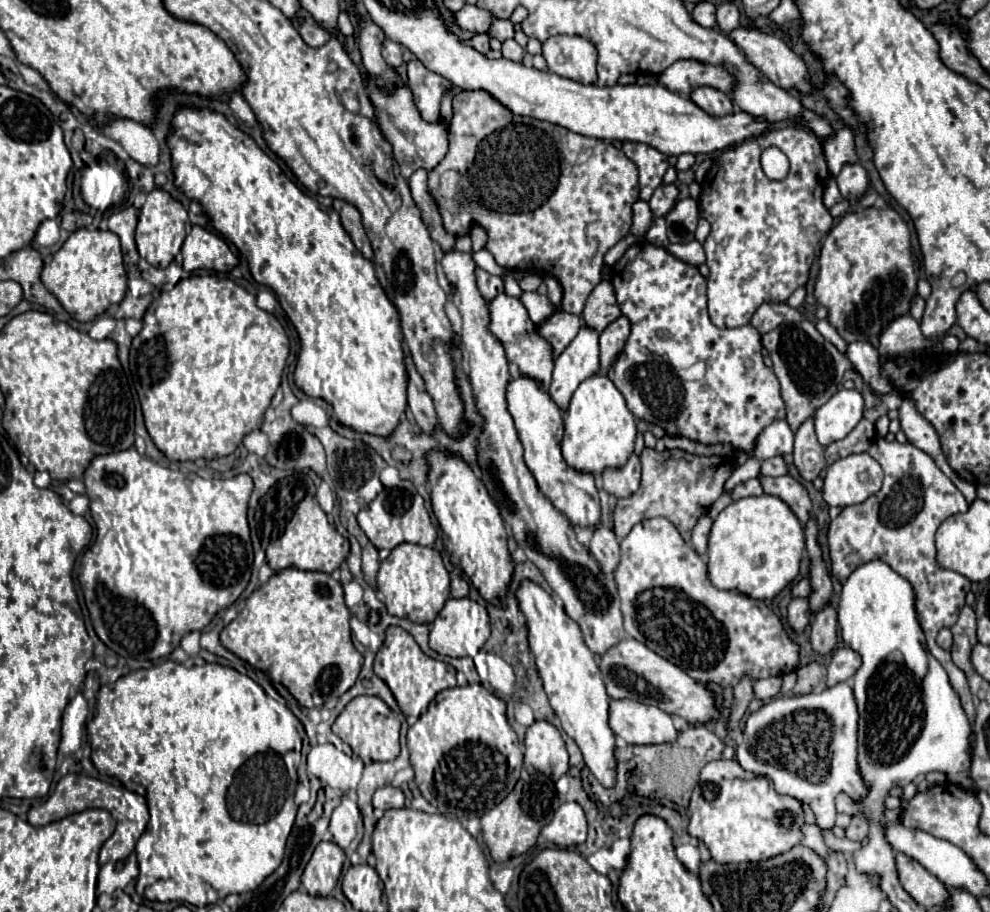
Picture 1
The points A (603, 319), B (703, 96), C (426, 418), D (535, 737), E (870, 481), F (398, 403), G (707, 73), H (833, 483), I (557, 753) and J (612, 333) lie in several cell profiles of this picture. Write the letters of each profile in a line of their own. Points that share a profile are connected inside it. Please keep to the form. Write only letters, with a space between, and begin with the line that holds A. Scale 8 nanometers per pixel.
A
B
C
D I
E H
F
G
J

